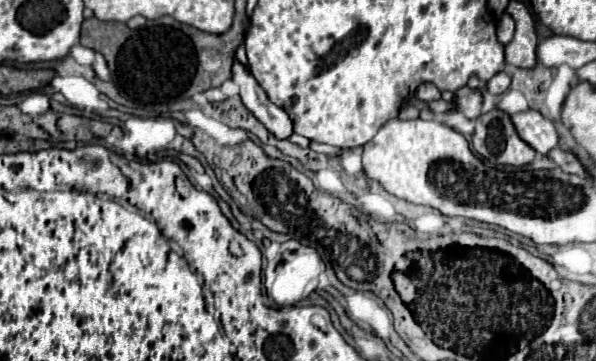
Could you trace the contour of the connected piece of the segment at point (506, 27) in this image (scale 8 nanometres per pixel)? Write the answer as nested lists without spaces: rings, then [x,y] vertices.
[[[500,16],[500,22],[498,22],[498,40],[502,44],[508,44],[514,36],[514,20],[510,16]]]

